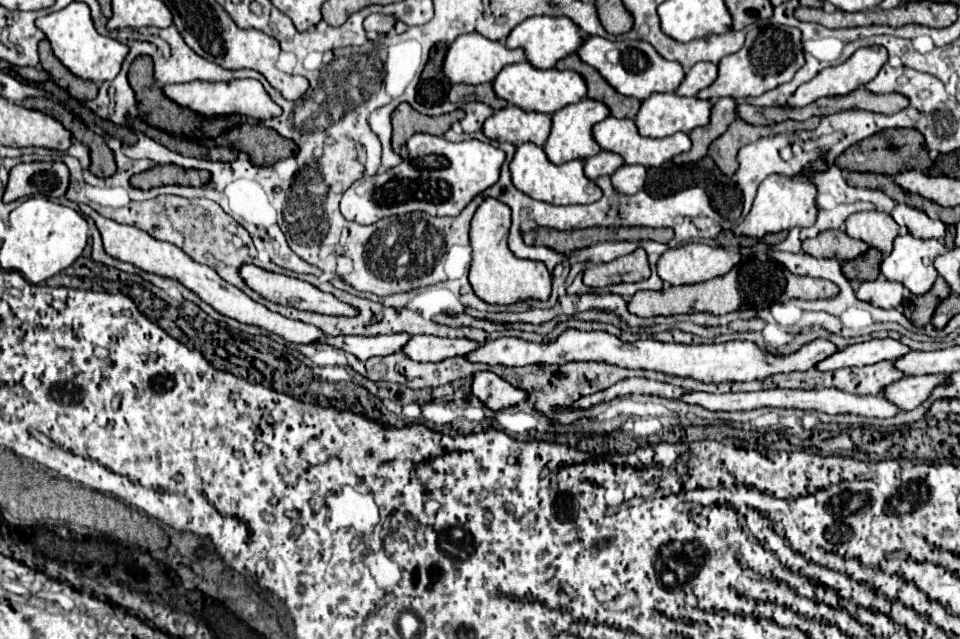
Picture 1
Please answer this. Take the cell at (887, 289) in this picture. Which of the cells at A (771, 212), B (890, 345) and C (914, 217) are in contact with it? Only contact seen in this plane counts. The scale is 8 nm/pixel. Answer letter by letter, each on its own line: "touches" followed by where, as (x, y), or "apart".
A: apart
B: apart
C: apart

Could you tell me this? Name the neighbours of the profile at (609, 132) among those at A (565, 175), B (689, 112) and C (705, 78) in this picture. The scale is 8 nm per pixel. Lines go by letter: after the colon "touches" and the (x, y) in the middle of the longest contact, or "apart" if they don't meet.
A: apart
B: touches (655, 138)
C: apart

